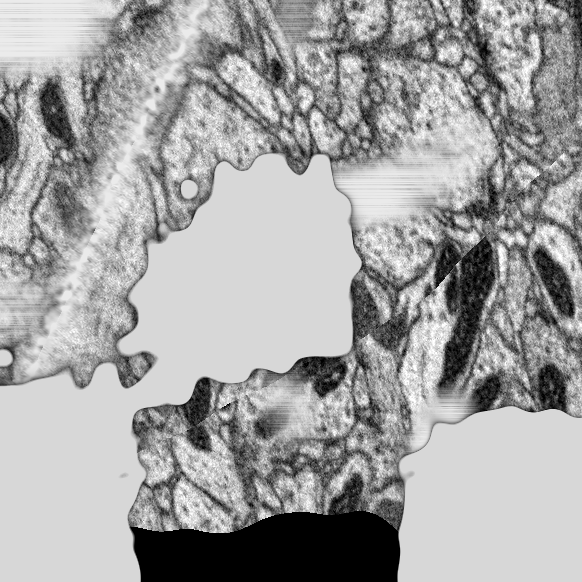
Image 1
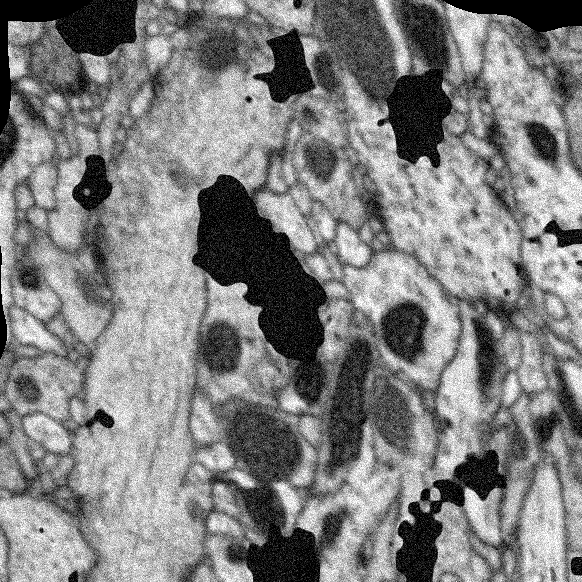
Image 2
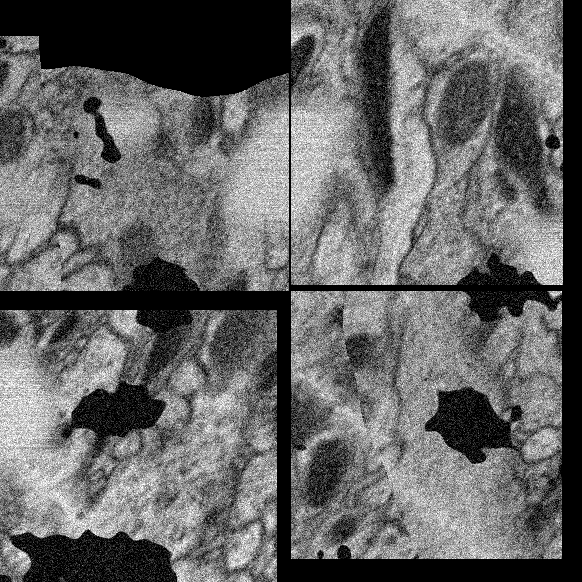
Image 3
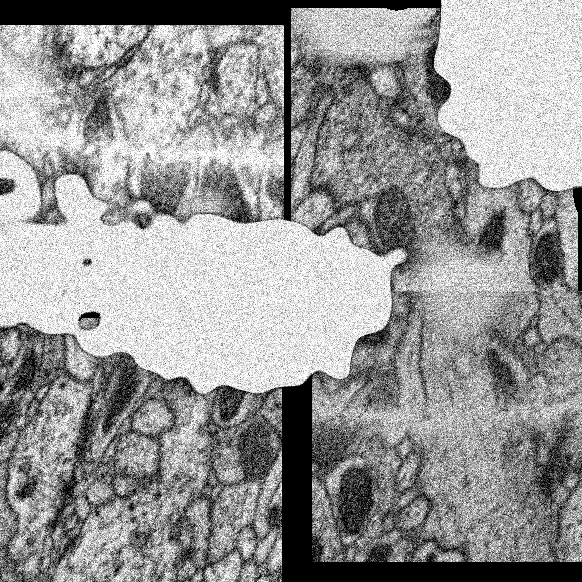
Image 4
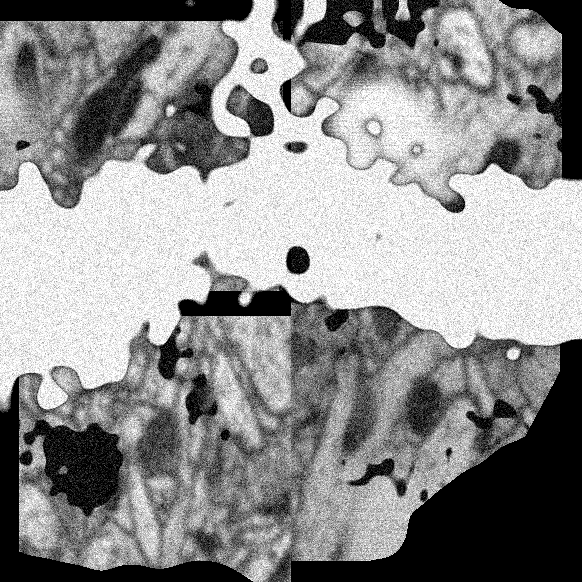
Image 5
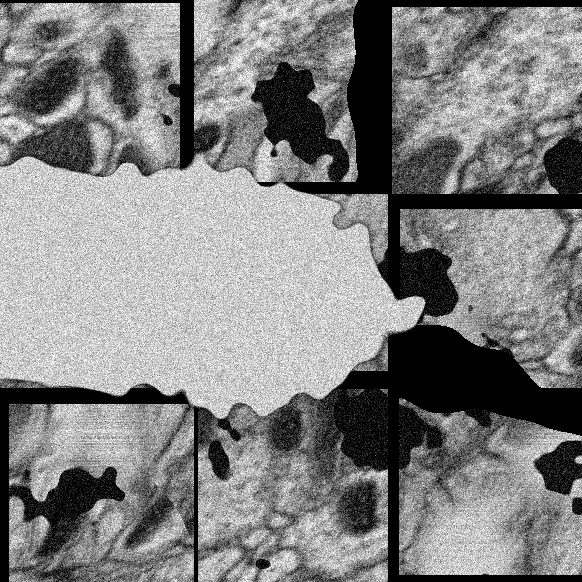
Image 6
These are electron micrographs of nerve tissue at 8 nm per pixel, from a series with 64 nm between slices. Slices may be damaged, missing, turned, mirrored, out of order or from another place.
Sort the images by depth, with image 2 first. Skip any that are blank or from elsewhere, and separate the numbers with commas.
2, 6, 3, 4, 1, 5

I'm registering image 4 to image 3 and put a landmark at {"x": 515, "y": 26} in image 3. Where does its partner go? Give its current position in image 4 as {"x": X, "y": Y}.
{"x": 225, "y": 78}

